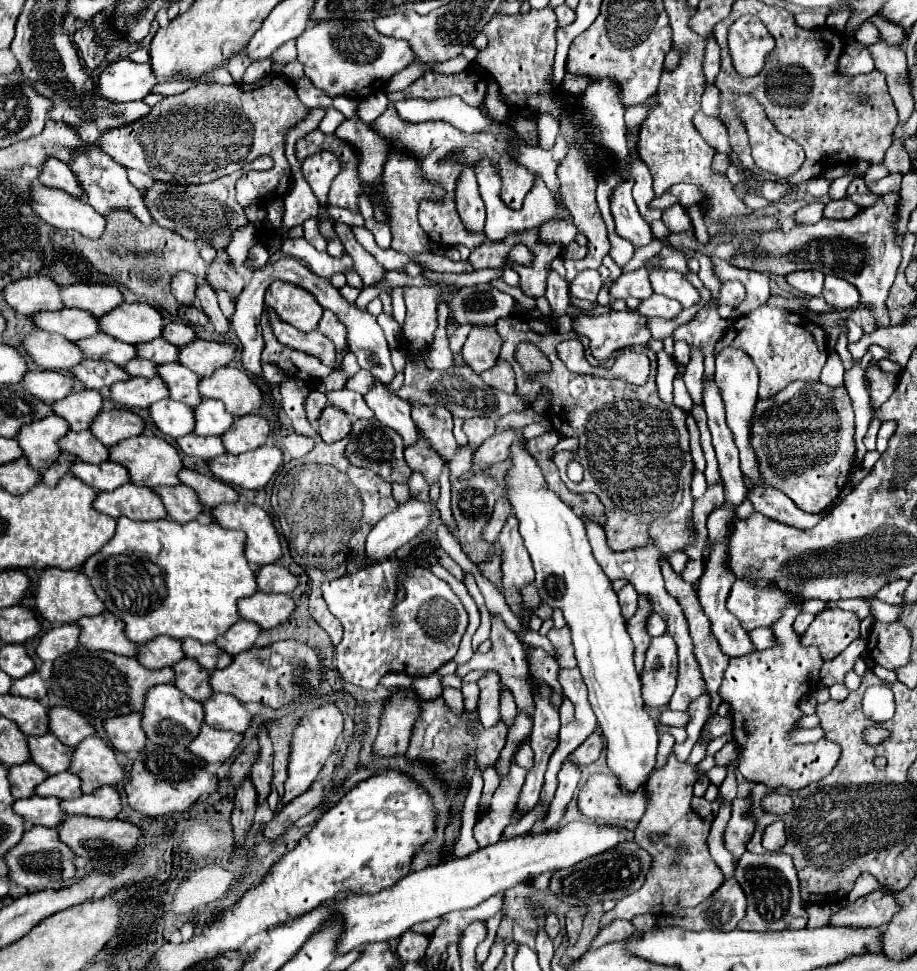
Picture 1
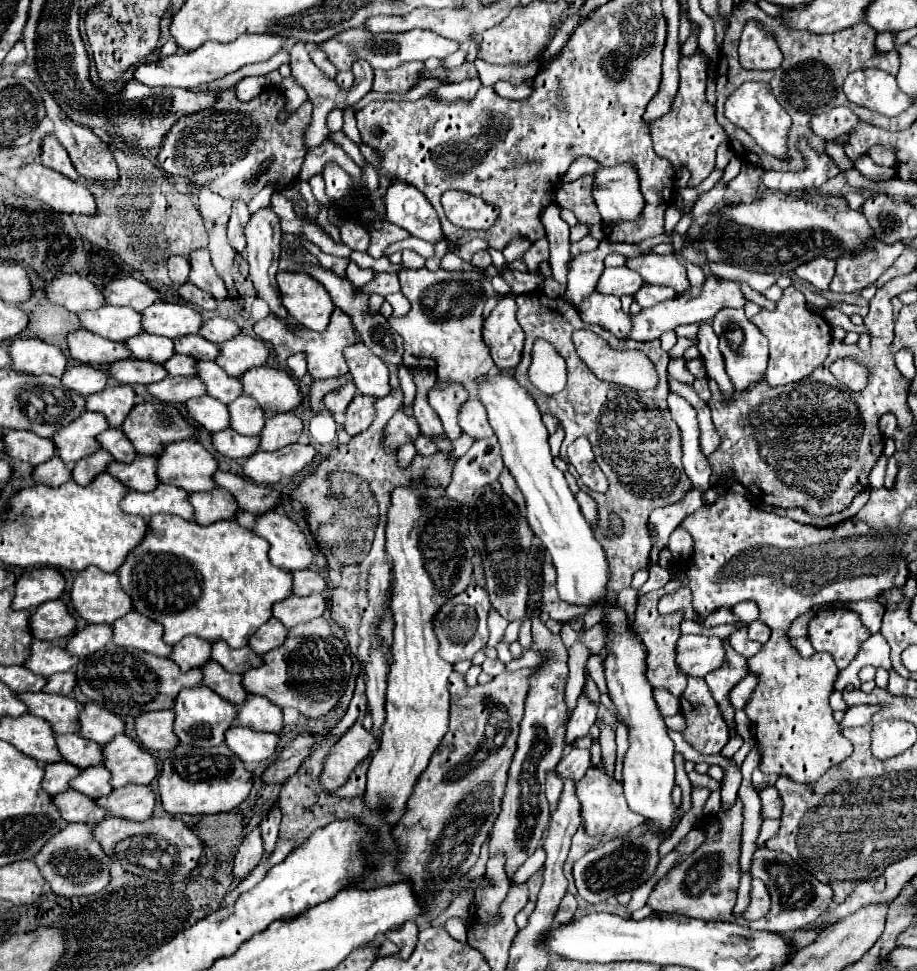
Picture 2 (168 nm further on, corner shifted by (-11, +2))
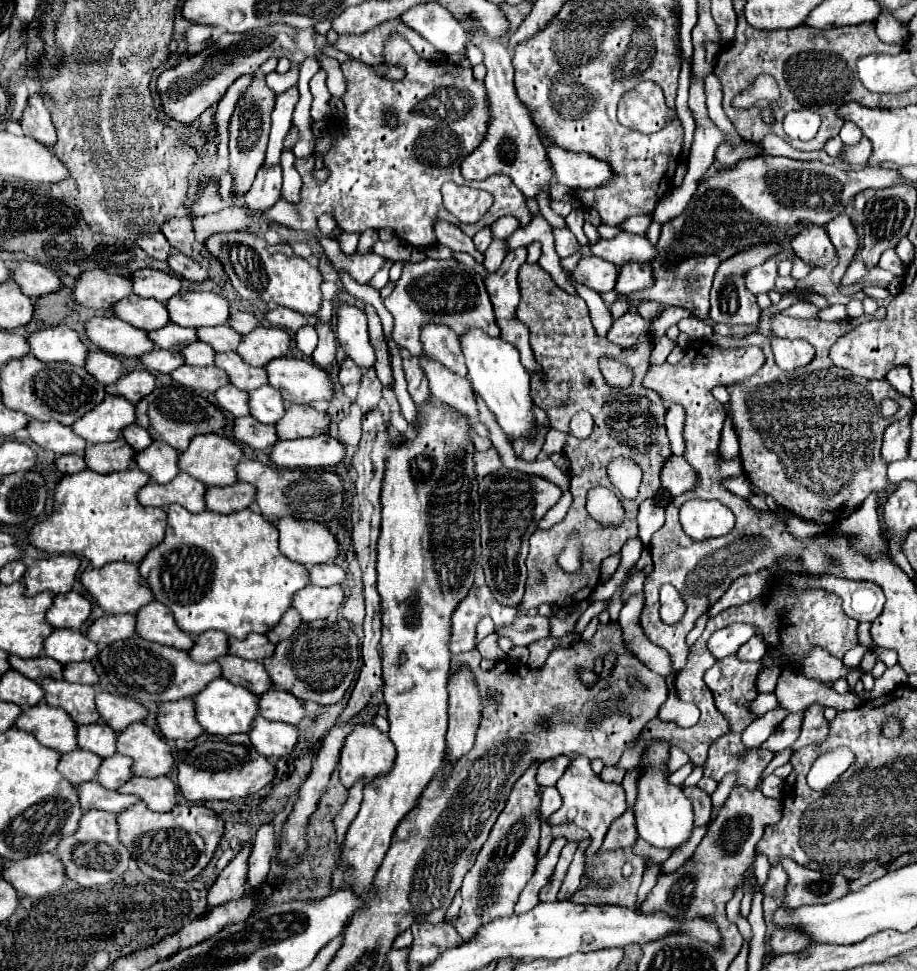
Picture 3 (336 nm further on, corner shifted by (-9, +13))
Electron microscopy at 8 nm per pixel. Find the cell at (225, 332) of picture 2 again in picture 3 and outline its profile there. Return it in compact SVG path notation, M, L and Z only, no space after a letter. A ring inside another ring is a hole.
M237 311L237 313L231 313L229 315L229 323L227 323L231 329L235 329L237 333L245 335L249 331L253 331L257 327L257 319L251 315L251 313L245 313L245 311Z

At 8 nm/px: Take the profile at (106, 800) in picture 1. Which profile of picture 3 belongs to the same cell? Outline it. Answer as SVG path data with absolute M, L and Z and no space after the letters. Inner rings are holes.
M133 777L117 791L137 795L151 811L171 811L175 807L175 783L169 777Z

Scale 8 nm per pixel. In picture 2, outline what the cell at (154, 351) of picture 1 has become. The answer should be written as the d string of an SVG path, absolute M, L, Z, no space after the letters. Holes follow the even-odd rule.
M197 334L175 340L175 350L181 354L191 354L193 358L199 360L215 360L219 356L219 344L209 342Z

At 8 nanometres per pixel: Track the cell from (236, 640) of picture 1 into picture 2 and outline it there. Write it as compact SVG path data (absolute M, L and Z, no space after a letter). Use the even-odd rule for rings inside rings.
M271 618L271 622L263 624L253 636L251 636L251 642L249 646L257 652L257 654L267 654L269 650L281 646L287 638L287 628L277 620L277 618Z

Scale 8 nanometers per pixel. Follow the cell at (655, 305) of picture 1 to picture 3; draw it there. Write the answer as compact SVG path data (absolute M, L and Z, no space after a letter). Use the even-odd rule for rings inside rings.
M627 263L619 267L615 291L629 295L633 291L643 291L643 287L653 287L653 267L651 265Z

